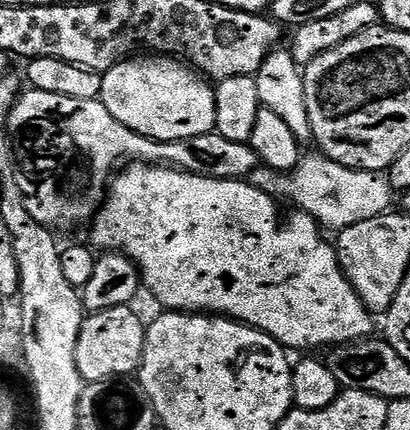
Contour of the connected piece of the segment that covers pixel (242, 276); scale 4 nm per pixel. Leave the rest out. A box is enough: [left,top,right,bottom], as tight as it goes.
[90,162,373,350]

